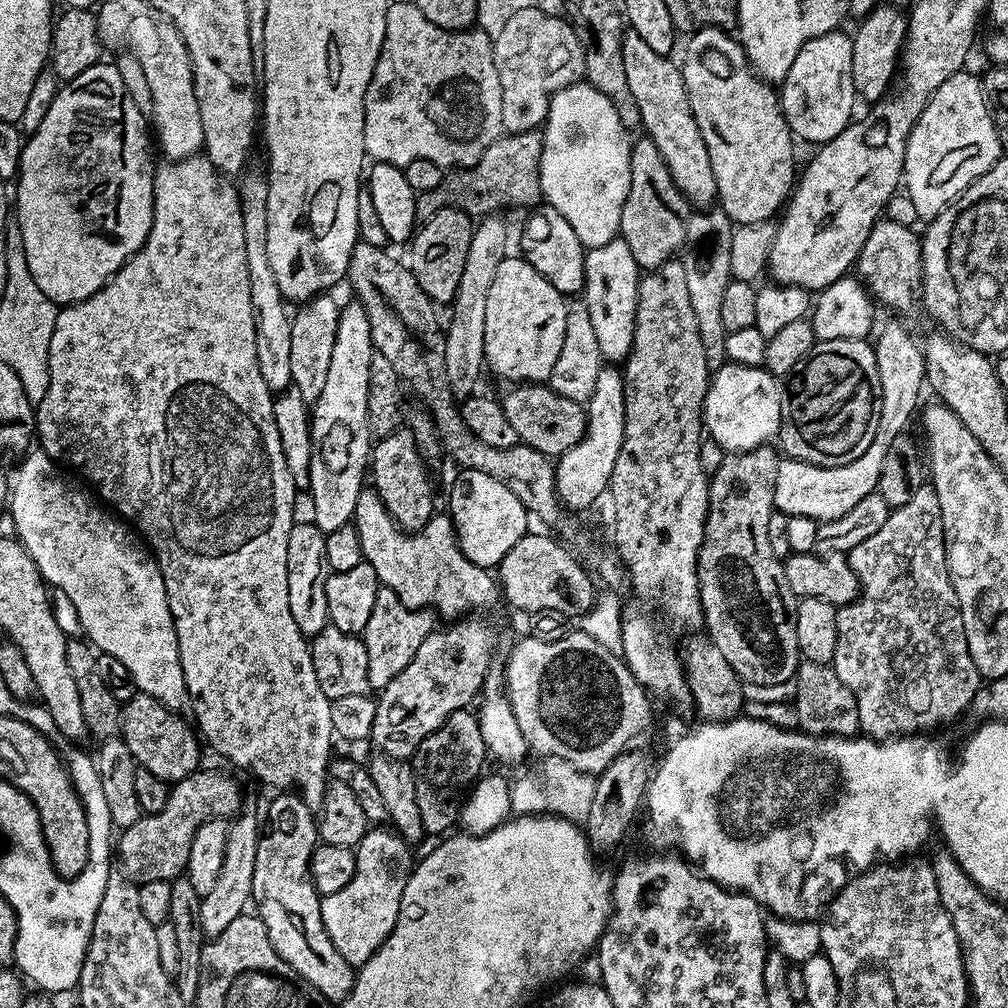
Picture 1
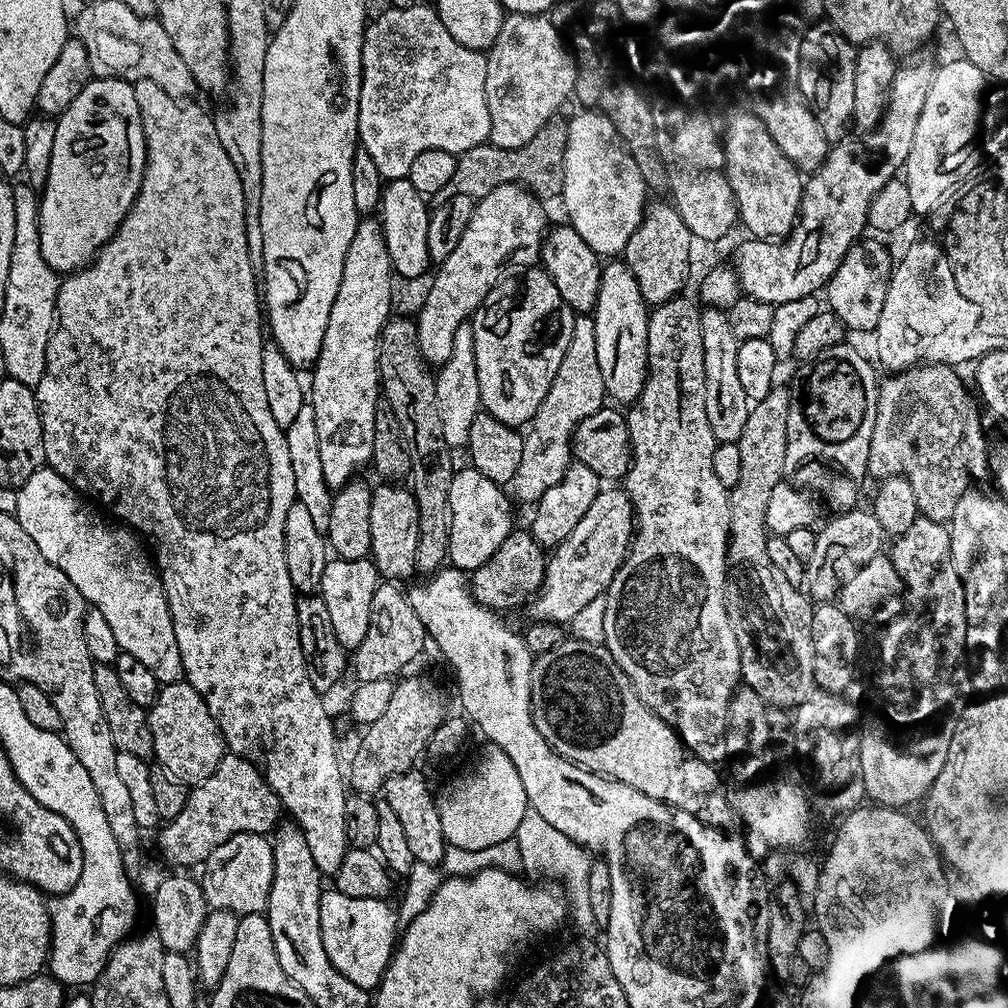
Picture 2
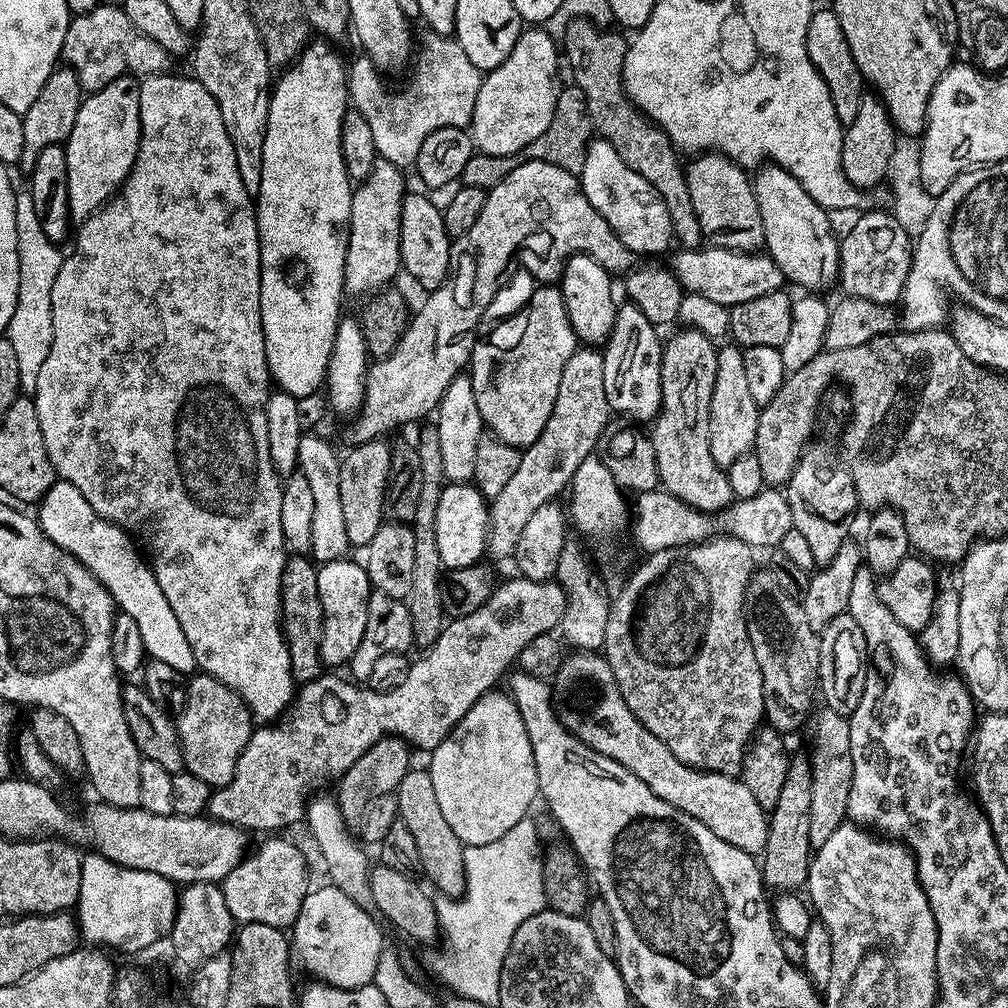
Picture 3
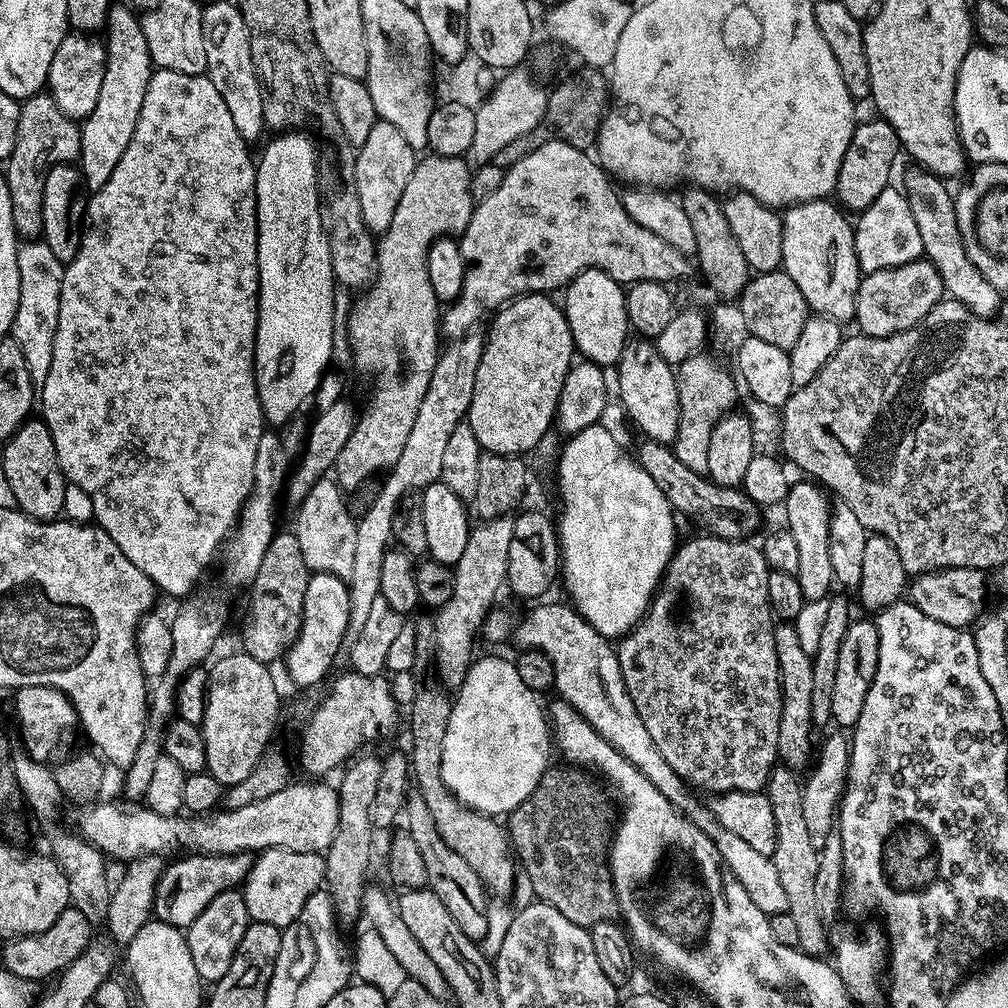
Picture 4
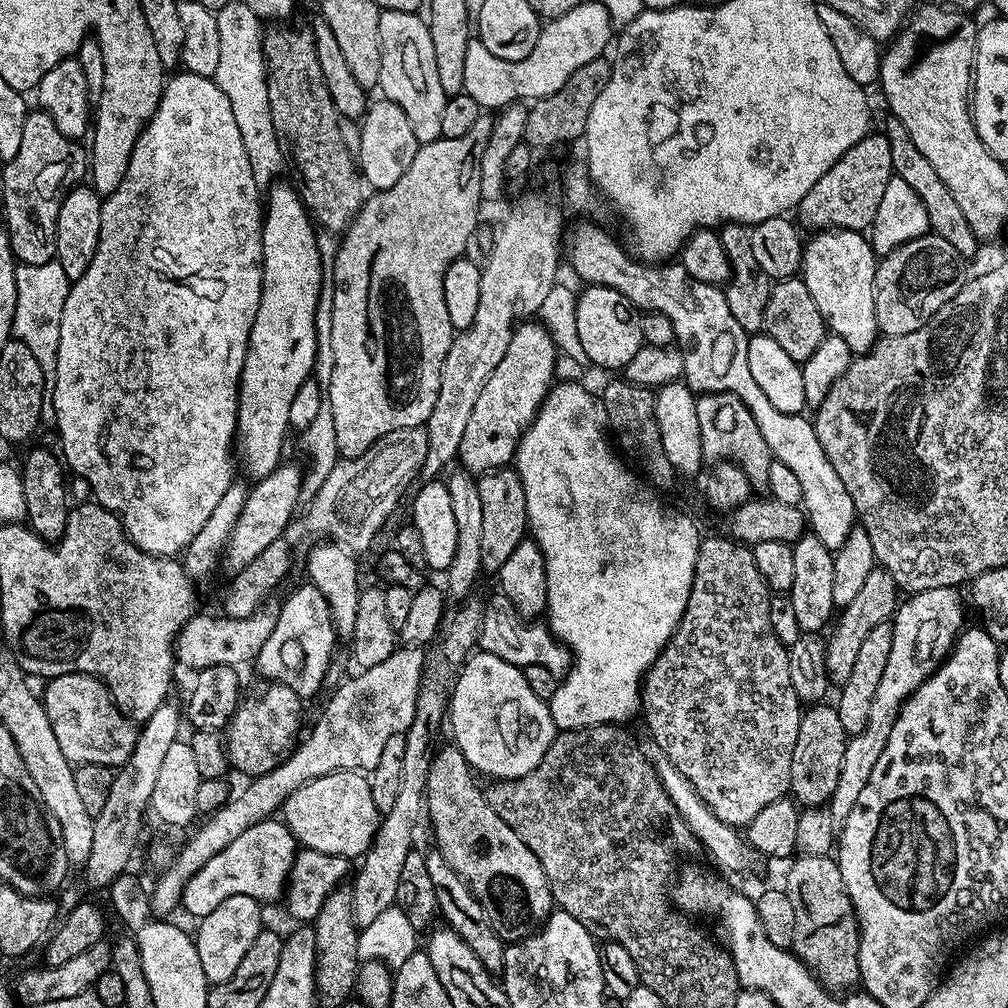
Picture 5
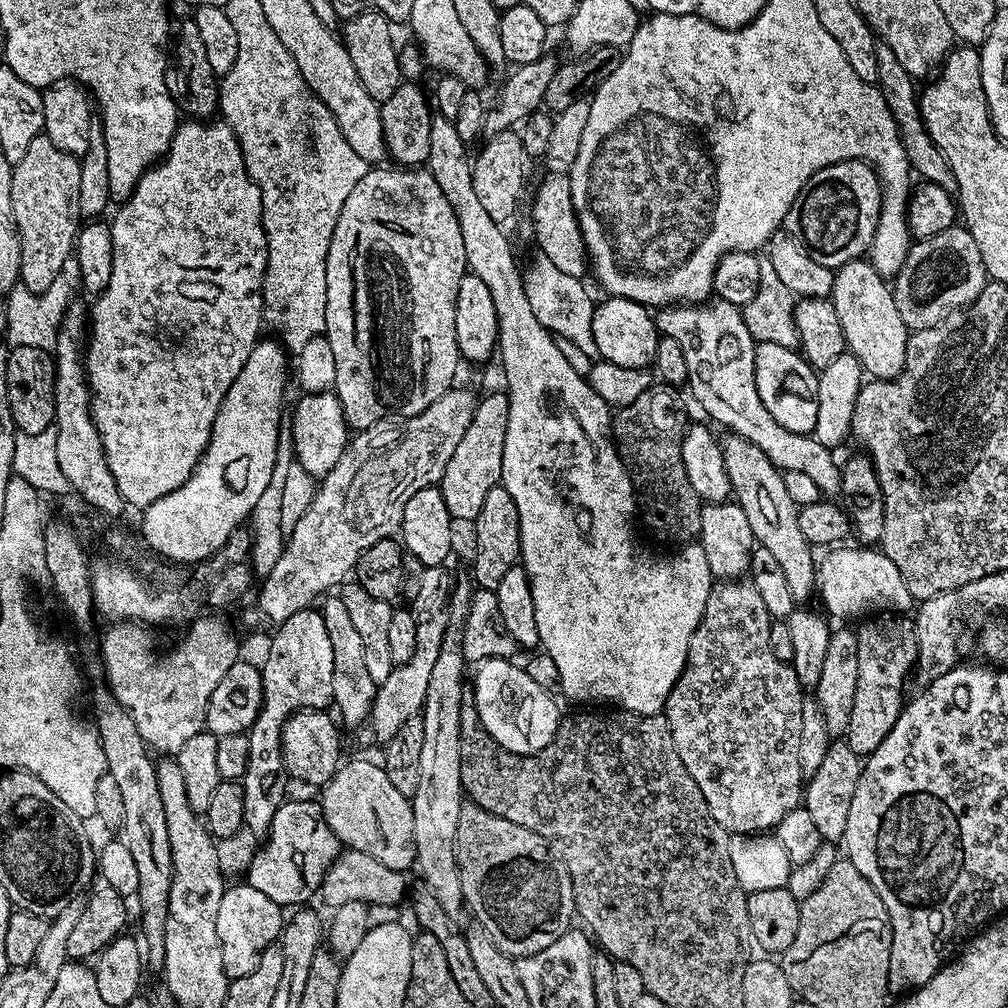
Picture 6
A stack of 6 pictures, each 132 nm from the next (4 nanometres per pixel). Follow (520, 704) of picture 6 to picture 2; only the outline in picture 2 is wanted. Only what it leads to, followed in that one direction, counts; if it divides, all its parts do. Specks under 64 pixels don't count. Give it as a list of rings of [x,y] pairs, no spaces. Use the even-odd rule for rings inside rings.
[[[492,746],[488,750],[476,768],[446,785],[436,801],[445,841],[464,850],[486,850],[495,843],[515,837],[518,822],[530,811],[526,790],[522,790],[522,778],[518,778],[514,762],[510,762],[501,748]]]

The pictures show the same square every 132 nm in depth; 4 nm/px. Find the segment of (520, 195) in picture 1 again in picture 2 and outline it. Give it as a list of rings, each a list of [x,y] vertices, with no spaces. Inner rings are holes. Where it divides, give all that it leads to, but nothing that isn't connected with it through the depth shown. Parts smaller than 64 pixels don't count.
[[[557,114],[526,142],[526,146],[517,148],[499,148],[490,142],[474,146],[470,150],[459,153],[454,170],[454,178],[434,197],[436,204],[446,202],[454,194],[466,194],[479,198],[490,194],[503,184],[523,184],[534,196],[539,196],[541,201],[549,202],[561,195],[564,191],[564,155],[568,141],[568,120],[563,115]]]

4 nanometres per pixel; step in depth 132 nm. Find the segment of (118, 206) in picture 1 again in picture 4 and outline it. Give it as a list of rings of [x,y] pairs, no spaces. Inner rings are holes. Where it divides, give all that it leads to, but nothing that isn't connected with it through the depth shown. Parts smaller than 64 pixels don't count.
[[[109,7],[107,32],[108,60],[104,63],[102,94],[98,94],[98,106],[94,106],[94,110],[88,115],[88,119],[83,121],[80,129],[78,167],[84,175],[85,185],[92,190],[104,185],[106,178],[114,174],[118,158],[126,154],[126,146],[130,146],[138,114],[142,110],[142,98],[146,94],[146,86],[154,71],[150,50],[146,50],[146,38],[142,34],[140,21],[131,7]]]

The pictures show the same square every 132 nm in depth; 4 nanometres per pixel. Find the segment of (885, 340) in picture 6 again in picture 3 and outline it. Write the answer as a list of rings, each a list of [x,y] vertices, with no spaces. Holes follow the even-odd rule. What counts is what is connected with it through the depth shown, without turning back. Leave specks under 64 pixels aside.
[[[764,168],[754,176],[754,187],[764,227],[764,248],[780,268],[785,281],[793,280],[804,290],[820,290],[840,274],[840,240],[832,233],[825,205],[814,202],[810,194],[785,168]]]

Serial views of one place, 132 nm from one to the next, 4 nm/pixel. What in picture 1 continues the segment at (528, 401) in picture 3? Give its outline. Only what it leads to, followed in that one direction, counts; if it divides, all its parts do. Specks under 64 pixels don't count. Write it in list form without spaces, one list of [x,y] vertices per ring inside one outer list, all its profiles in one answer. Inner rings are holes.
[[[509,254],[505,256],[502,262],[498,262],[498,270],[494,274],[494,283],[490,286],[490,295],[486,297],[484,362],[487,371],[489,373],[492,371],[494,375],[501,376],[504,380],[512,380],[508,382],[546,382],[550,378],[550,370],[554,370],[554,362],[558,359],[558,354],[562,351],[562,338],[566,335],[566,310],[568,305],[569,301],[566,299],[565,293],[554,290],[554,286],[550,286],[550,282],[546,282],[546,278],[542,274],[538,274],[538,270],[534,266],[530,266],[530,262],[525,260],[523,255]]]

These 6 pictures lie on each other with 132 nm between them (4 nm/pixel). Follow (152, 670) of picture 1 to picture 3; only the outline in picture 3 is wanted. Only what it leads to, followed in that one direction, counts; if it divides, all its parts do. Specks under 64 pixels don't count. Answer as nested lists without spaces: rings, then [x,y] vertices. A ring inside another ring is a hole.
[[[57,479],[55,484],[39,501],[40,529],[62,550],[75,556],[106,586],[112,596],[112,603],[123,615],[129,616],[138,626],[138,634],[144,643],[145,653],[158,662],[166,662],[181,674],[192,674],[197,671],[194,650],[190,650],[190,642],[186,642],[186,634],[182,634],[182,626],[178,626],[178,617],[170,610],[170,602],[166,602],[166,594],[162,594],[162,586],[158,586],[156,576],[152,572],[149,561],[139,551],[132,549],[133,537],[124,529],[112,524],[96,513],[94,506],[82,498],[82,494],[65,480]]]

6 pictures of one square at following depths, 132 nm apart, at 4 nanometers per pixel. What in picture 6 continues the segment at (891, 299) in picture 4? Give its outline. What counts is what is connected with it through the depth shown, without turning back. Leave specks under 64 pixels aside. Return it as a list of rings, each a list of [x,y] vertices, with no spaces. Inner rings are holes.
[[[953,226],[942,230],[942,234],[934,234],[925,240],[916,240],[909,247],[906,258],[900,269],[896,271],[890,287],[894,306],[898,306],[898,314],[902,314],[902,322],[908,329],[915,330],[938,326],[938,322],[950,318],[950,314],[954,314],[958,309],[974,302],[974,298],[978,298],[978,294],[982,294],[982,290],[988,283],[990,283],[990,277],[982,262],[982,254],[978,254],[978,242],[974,242],[974,238],[967,228]]]

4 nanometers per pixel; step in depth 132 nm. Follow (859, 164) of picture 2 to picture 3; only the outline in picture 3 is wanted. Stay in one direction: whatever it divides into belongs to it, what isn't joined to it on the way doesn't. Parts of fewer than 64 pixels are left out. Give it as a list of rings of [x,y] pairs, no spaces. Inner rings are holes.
[[[704,246],[701,252],[696,252],[688,260],[688,269],[685,270],[684,276],[682,272],[682,284],[689,293],[700,293],[708,299],[712,299],[716,303],[720,303],[725,306],[731,306],[734,304],[741,304],[742,302],[750,302],[750,298],[758,298],[762,294],[767,292],[779,292],[781,291],[782,285],[785,283],[784,275],[780,273],[780,268],[776,263],[772,261],[771,256],[767,254],[749,254],[746,252],[735,252],[734,250],[726,250],[725,248],[714,248],[711,246]]]

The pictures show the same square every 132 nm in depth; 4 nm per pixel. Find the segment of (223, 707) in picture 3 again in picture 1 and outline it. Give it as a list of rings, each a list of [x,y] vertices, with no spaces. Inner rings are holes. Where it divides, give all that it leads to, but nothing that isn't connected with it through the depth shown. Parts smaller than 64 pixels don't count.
[[[137,691],[136,695],[131,696],[122,708],[120,731],[125,744],[123,747],[139,767],[150,770],[150,774],[158,778],[169,782],[186,778],[201,767],[200,748],[202,749],[202,744],[193,725],[189,721],[188,725],[183,720],[184,718],[183,715],[162,707],[153,696]]]

